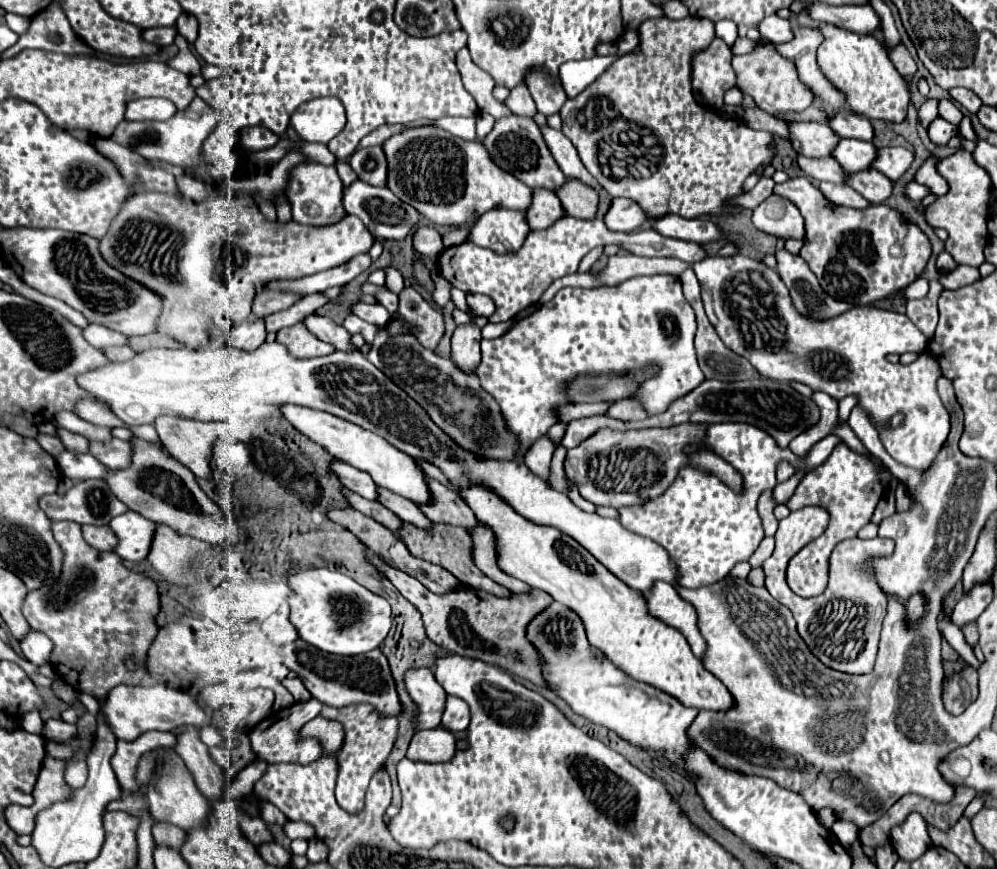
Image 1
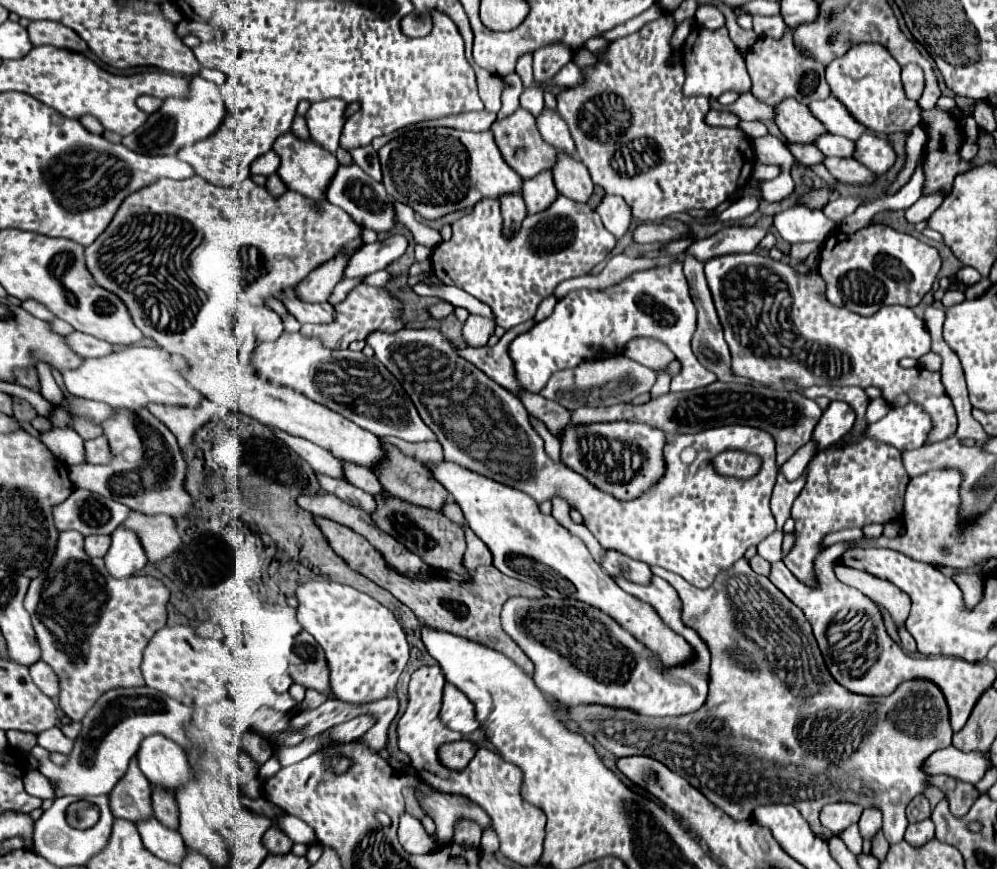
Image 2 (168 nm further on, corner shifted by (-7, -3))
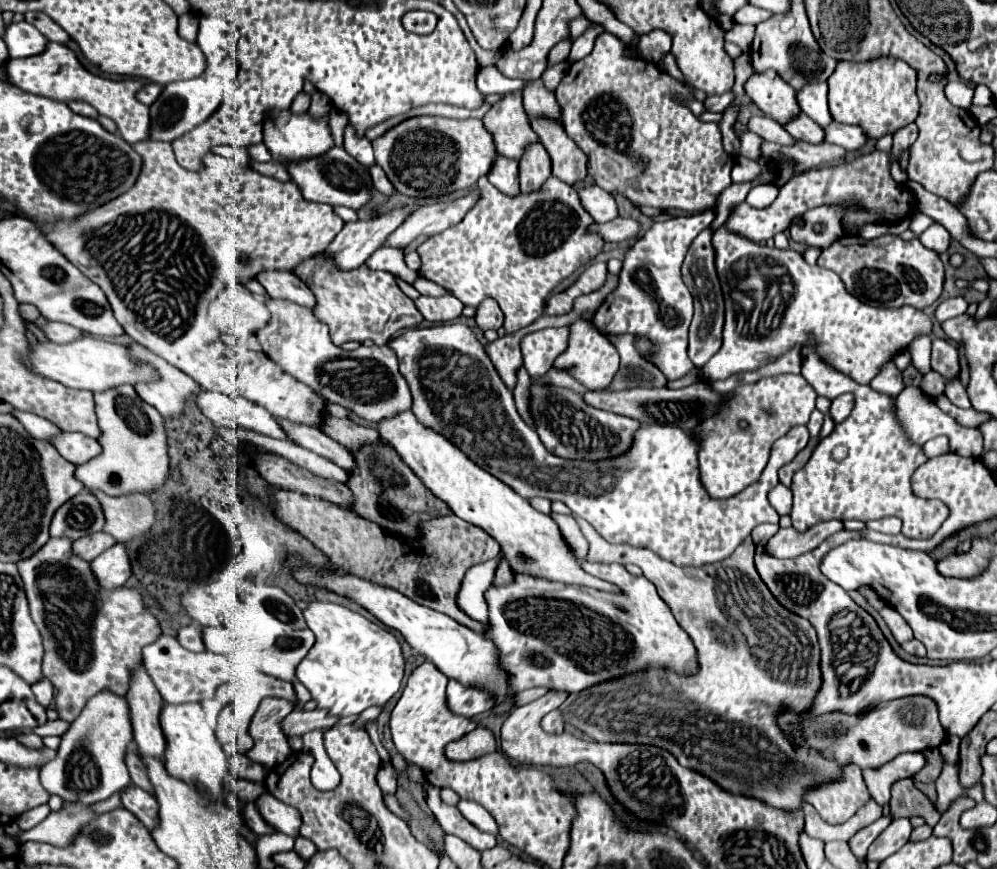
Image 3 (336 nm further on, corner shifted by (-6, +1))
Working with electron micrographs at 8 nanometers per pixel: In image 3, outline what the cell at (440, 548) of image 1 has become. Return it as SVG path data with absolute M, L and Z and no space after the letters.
M377 442L375 446L361 446L361 450L351 450L357 468L349 472L347 488L353 492L351 510L359 516L377 522L389 534L399 534L405 538L419 534L419 522L431 520L437 516L447 516L451 510L439 502L439 498L431 498L423 486L419 486L419 478L411 474L407 464L387 446L387 442Z

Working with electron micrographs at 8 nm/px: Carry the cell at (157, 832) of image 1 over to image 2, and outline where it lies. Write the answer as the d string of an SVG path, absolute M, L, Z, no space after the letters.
M152 790L152 806L154 806L154 816L160 818L160 824L166 828L178 830L178 804L174 798L168 798L168 794L160 794L158 790Z

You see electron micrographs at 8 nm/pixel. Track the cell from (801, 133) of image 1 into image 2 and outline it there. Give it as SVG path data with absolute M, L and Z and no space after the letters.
M786 98L776 108L776 124L790 144L816 144L816 140L828 134L826 126L812 116L808 106Z

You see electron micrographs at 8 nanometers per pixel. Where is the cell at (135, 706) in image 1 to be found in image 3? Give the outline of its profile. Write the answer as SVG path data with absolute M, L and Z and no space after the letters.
M111 692L97 694L95 698L91 698L87 702L83 712L73 720L73 724L69 726L69 732L65 732L61 736L57 756L41 768L43 788L49 794L57 794L65 802L81 802L81 804L87 804L87 806L111 798L115 792L119 792L127 784L131 784L131 778L129 778L129 772L127 772L127 766L125 766L125 760L123 760L125 750L131 744L131 740L133 740L133 734L131 734L131 722L129 722L129 716L127 716L125 698L119 698Z

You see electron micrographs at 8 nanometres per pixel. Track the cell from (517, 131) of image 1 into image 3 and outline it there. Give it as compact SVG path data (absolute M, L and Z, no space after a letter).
M507 92L495 102L483 116L483 124L493 136L495 148L507 158L521 158L527 144L537 142L537 134L529 124L529 116L523 110L521 92Z

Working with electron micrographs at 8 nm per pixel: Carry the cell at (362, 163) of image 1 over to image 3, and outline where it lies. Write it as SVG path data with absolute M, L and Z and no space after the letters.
M351 124L345 128L343 148L345 148L347 154L351 154L351 156L353 156L357 162L361 162L363 166L375 164L371 142L369 142L365 136L357 136L357 130L355 130Z

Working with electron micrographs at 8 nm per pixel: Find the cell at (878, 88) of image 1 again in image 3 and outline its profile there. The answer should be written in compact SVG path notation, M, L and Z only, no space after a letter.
M879 58L875 62L839 62L829 82L829 112L835 122L863 128L867 138L895 134L919 116L919 100L915 94L917 74L911 66L897 58Z

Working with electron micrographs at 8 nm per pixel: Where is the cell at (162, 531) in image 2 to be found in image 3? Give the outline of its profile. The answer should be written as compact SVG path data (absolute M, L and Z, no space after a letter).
M89 490L101 504L103 514L105 514L105 528L103 532L111 534L117 542L129 542L141 532L151 530L155 522L155 506L145 494L125 494L125 496L107 496L101 490Z

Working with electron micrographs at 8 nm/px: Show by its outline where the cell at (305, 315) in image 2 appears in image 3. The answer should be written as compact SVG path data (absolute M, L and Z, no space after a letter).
M265 270L255 276L255 280L267 290L271 298L287 298L291 302L297 302L299 306L313 308L315 296L307 288L307 284L299 282L295 274L283 272L283 270Z

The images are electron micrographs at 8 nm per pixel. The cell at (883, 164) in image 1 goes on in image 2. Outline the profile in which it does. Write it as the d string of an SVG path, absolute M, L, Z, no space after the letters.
M866 132L856 142L856 160L870 168L874 174L882 176L896 164L896 152L890 142Z

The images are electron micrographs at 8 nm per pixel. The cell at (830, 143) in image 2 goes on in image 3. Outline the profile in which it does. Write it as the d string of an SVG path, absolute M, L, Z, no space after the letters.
M805 114L793 116L783 128L795 140L803 140L803 142L823 142L823 128L819 128L815 122L811 122L811 118L807 118Z

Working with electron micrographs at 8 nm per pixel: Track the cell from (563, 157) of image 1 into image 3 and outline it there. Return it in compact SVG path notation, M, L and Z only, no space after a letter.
M529 80L523 88L523 108L529 116L547 116L551 120L559 118L559 104L555 94L543 86L543 80Z

